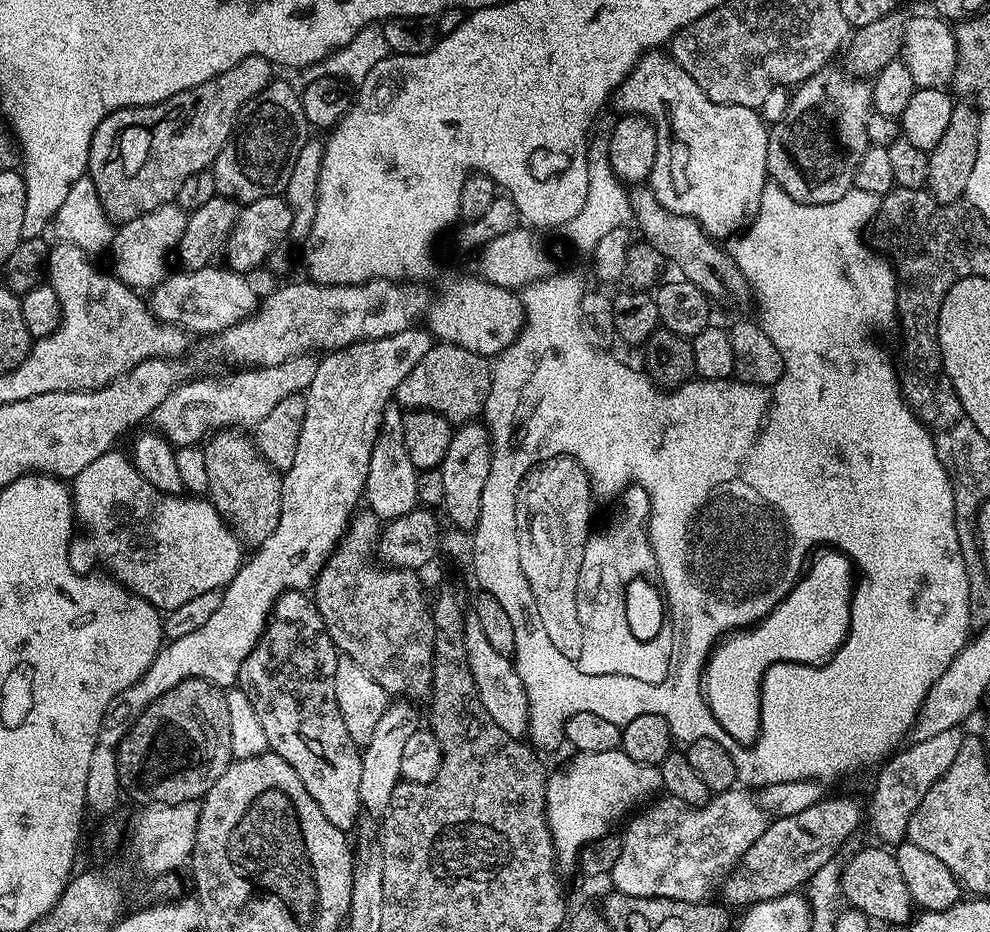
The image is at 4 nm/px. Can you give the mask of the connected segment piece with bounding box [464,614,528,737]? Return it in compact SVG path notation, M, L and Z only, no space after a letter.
M471 614L464 617L464 637L466 638L466 662L470 666L470 674L474 678L474 686L478 690L478 698L482 698L482 706L486 706L486 714L506 730L506 734L523 737L528 731L528 699L522 686L522 678L518 678L515 663L509 657L498 654L494 645L486 639L478 618Z

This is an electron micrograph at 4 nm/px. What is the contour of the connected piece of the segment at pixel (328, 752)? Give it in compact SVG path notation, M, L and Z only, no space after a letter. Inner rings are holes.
M300 590L284 592L272 605L272 615L268 618L259 642L240 666L238 686L248 695L254 711L258 713L262 730L266 730L269 749L290 762L294 774L302 778L306 794L318 802L318 810L326 814L326 819L333 826L338 826L338 830L348 834L355 826L356 819L362 816L360 787L364 757L354 738L350 738L334 698L332 676L336 673L337 659L336 644L322 622L322 614L318 614L315 599Z

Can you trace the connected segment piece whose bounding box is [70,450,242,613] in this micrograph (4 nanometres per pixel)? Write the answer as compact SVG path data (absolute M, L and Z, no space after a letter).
M113 450L102 454L102 458L94 458L94 462L90 462L90 466L86 466L82 470L82 474L78 474L71 481L70 491L72 494L72 507L74 509L75 519L84 527L84 532L88 535L88 544L92 547L92 552L98 559L104 563L103 571L116 580L119 584L123 584L128 591L133 592L136 596L140 596L146 602L150 602L155 608L169 613L178 606L182 606L186 602L190 602L190 598L198 598L198 594L206 594L227 588L228 584L234 578L234 574L238 574L242 563L242 545L235 532L228 527L227 520L220 515L220 511L213 506L211 502L204 498L197 498L192 494L173 494L171 492L163 492L154 486L150 486L150 482L146 482L146 478L142 478L140 471L135 468L131 459L127 455L124 456L119 450Z

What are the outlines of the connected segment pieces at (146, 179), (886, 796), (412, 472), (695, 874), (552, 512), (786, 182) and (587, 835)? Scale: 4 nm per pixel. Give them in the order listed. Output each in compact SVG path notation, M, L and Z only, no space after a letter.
M261 56L242 58L242 62L238 62L238 66L226 70L222 74L218 74L214 78L210 78L206 82L194 86L190 90L182 90L178 94L166 98L161 104L147 104L144 108L119 108L116 112L110 112L108 117L94 130L94 134L92 135L87 171L87 175L91 176L94 186L98 190L98 198L102 202L104 213L108 215L109 220L113 222L133 220L142 214L154 211L158 206L171 204L175 201L182 182L186 182L186 178L190 178L190 174L198 174L199 172L211 169L212 165L216 163L216 156L224 149L224 143L232 137L232 130L236 123L236 118L240 114L240 109L244 107L246 102L250 102L250 98L254 98L266 85L272 83L274 79L274 73L272 72L274 72L274 65L266 58L262 58Z
M951 728L924 742L911 743L908 748L907 746L901 747L899 751L883 761L879 769L881 772L876 776L876 785L872 788L872 805L869 808L867 805L866 808L867 819L868 816L872 819L872 828L876 831L877 838L880 839L877 841L888 846L895 846L907 837L910 818L914 815L914 810L918 810L918 802L922 802L922 798L926 798L926 790L930 790L930 786L934 786L934 782L938 782L938 778L942 778L942 774L950 770L950 762L954 762L954 757L958 755L963 737L963 731L960 728Z
M395 402L388 404L380 423L380 433L374 442L374 450L370 454L370 470L366 474L363 499L371 512L384 522L397 520L418 506L418 470L414 462L410 462L410 454L406 454L406 442L402 438L403 425L404 412L400 405Z
M740 786L729 788L726 792L713 795L699 806L675 798L657 799L649 803L637 820L627 821L628 829L622 832L620 857L618 862L614 862L610 873L611 887L638 898L661 896L690 903L707 901L712 896L712 887L715 884L717 887L723 881L746 854L746 850L750 850L750 846L754 846L754 842L758 842L758 838L762 838L762 834L768 829L770 816L764 812L757 797L748 792L751 791Z
M560 452L546 456L540 464L529 464L520 475L519 494L513 499L513 533L517 539L517 564L520 576L528 584L531 602L535 607L539 629L544 629L550 642L558 649L558 654L576 656L582 644L580 626L574 612L574 584L578 564L586 554L588 546L588 490L586 480L576 466L576 458L564 458Z
M825 66L791 93L784 117L768 130L768 174L790 198L800 204L833 204L851 192L858 174L858 162L869 148L866 122L872 105L872 85L843 67Z
M606 750L606 754L576 752L573 757L569 764L562 765L556 773L553 771L549 775L544 795L546 798L546 818L552 835L552 850L556 857L556 863L561 869L575 869L580 858L580 851L586 845L609 835L615 829L612 827L620 819L623 821L629 815L627 812L635 804L641 803L640 805L643 805L645 802L651 801L657 795L655 792L659 793L664 786L662 774L657 765L634 762L634 758L630 758L623 750Z

